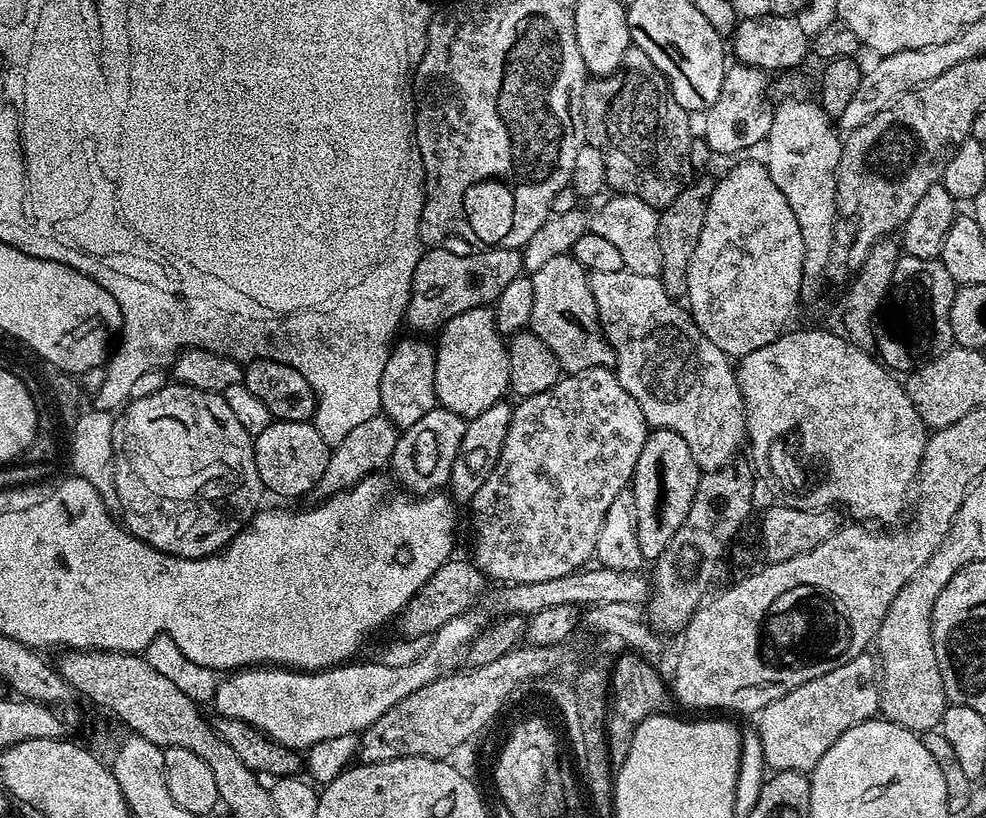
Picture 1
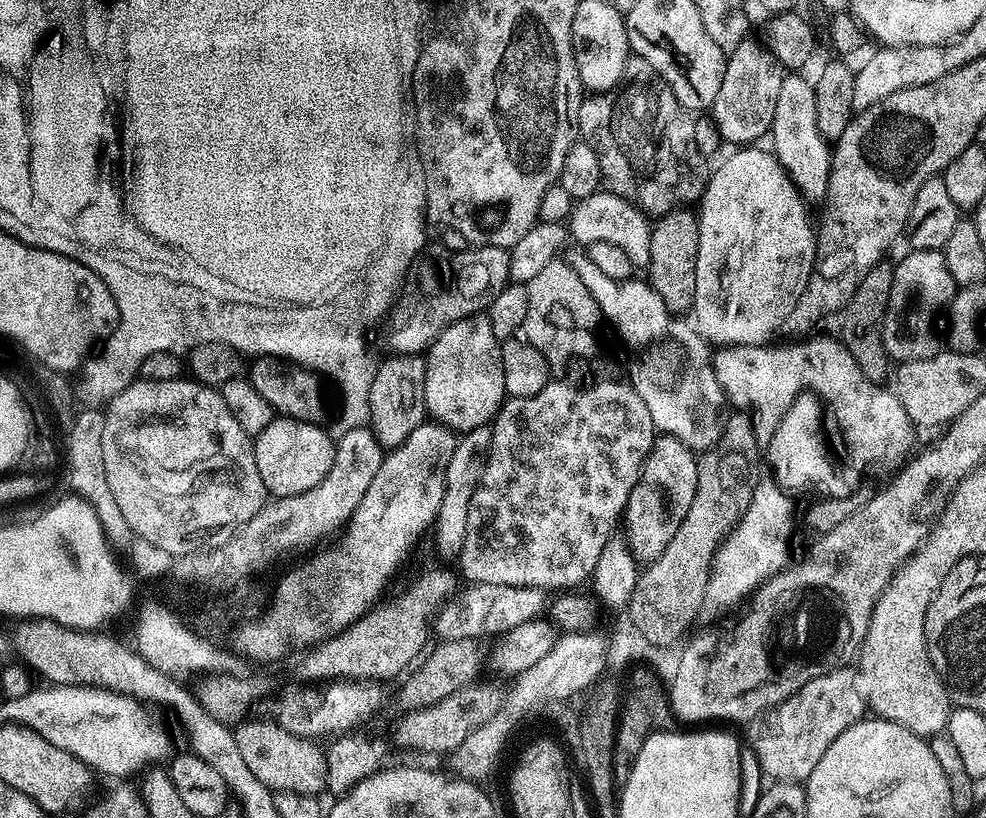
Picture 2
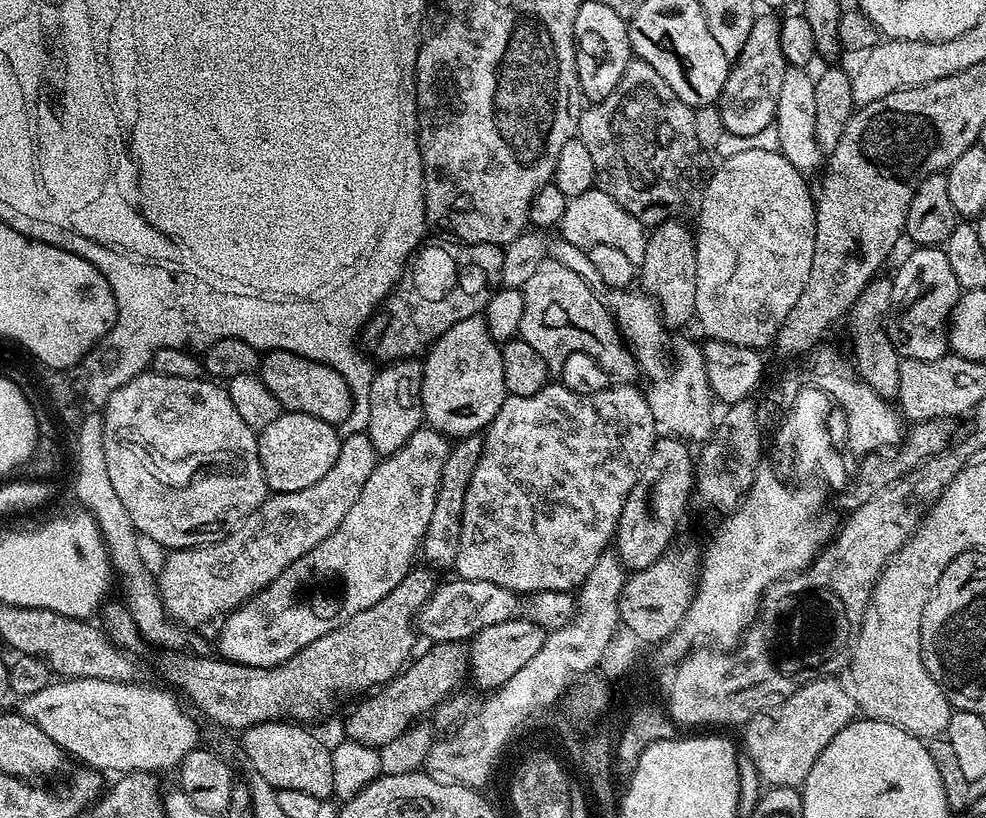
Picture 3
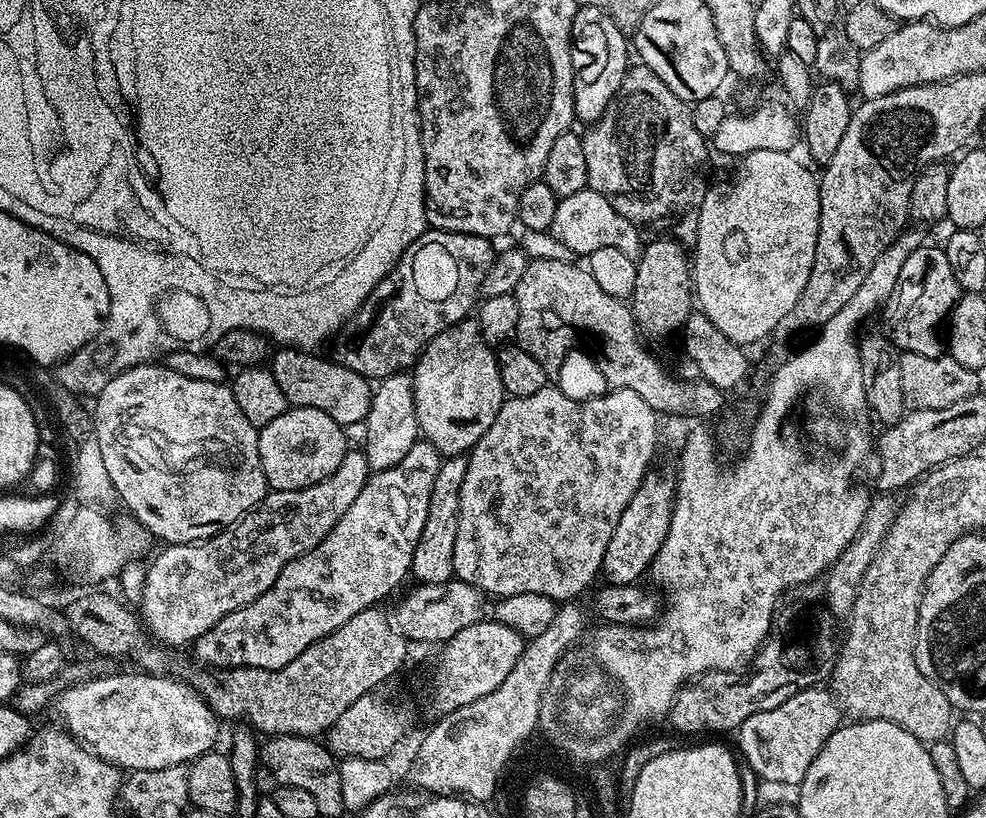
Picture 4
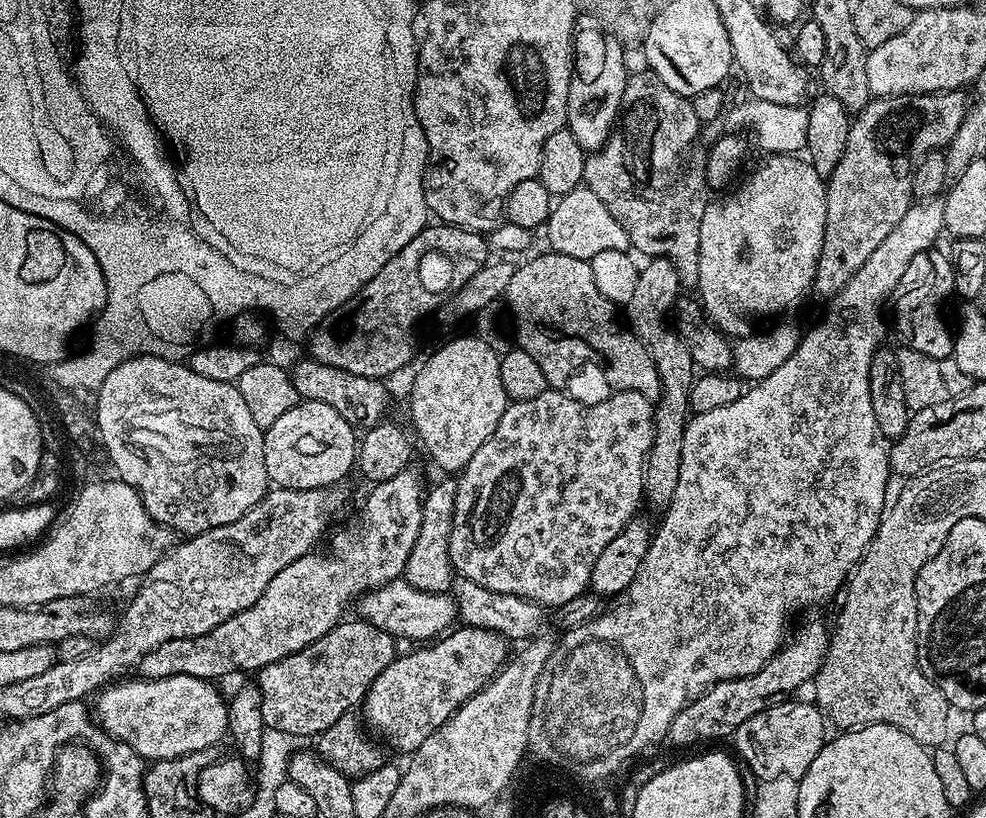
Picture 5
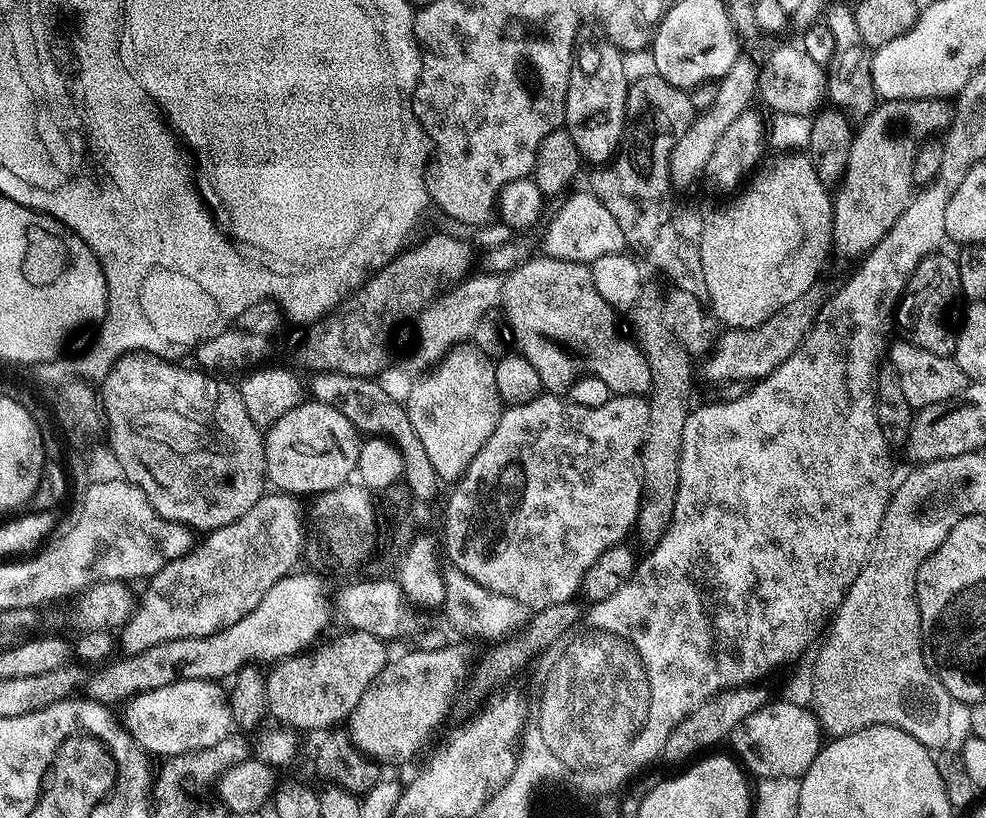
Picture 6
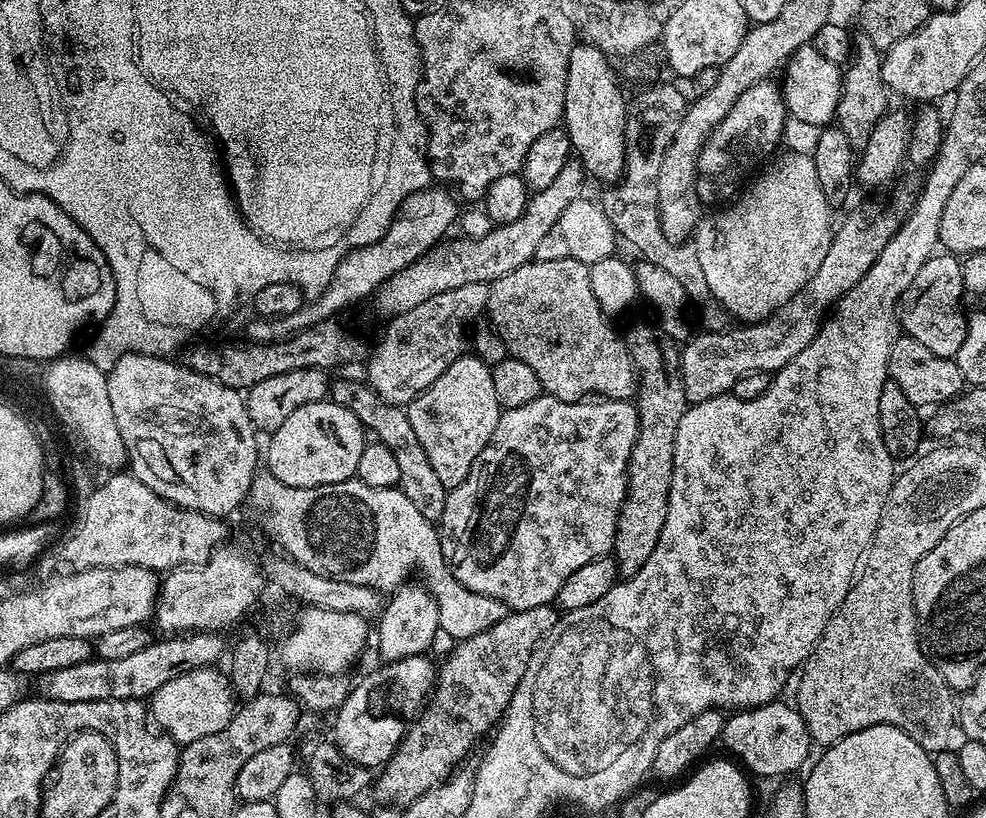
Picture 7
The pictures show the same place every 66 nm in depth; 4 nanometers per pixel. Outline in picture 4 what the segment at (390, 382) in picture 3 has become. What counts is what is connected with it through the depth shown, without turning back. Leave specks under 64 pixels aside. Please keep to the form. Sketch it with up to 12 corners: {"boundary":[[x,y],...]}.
{"boundary":[[408,372],[375,385],[362,421],[372,472],[421,439]]}

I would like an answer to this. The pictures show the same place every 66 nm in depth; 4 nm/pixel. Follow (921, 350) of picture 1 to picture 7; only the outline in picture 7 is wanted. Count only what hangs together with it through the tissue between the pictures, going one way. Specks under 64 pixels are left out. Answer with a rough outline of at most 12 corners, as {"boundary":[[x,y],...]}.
{"boundary":[[933,254],[900,299],[903,335],[955,358],[968,316],[960,260]]}

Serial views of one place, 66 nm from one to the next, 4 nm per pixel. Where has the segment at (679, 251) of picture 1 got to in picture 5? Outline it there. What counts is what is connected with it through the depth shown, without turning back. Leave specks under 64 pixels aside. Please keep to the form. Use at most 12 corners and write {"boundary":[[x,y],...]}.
{"boundary":[[664,256],[647,261],[627,327],[660,379],[644,462],[645,505],[672,505],[694,365],[670,323],[682,295]]}

